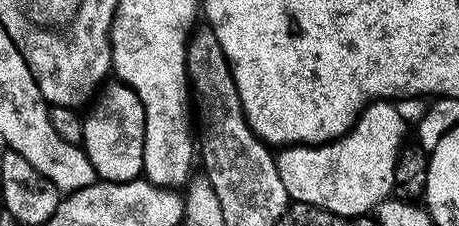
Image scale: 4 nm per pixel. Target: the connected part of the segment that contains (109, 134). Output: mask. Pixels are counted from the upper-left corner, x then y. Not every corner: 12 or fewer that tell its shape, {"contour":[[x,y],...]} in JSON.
{"contour":[[122,81],[102,87],[81,147],[96,177],[140,179],[144,106]]}

